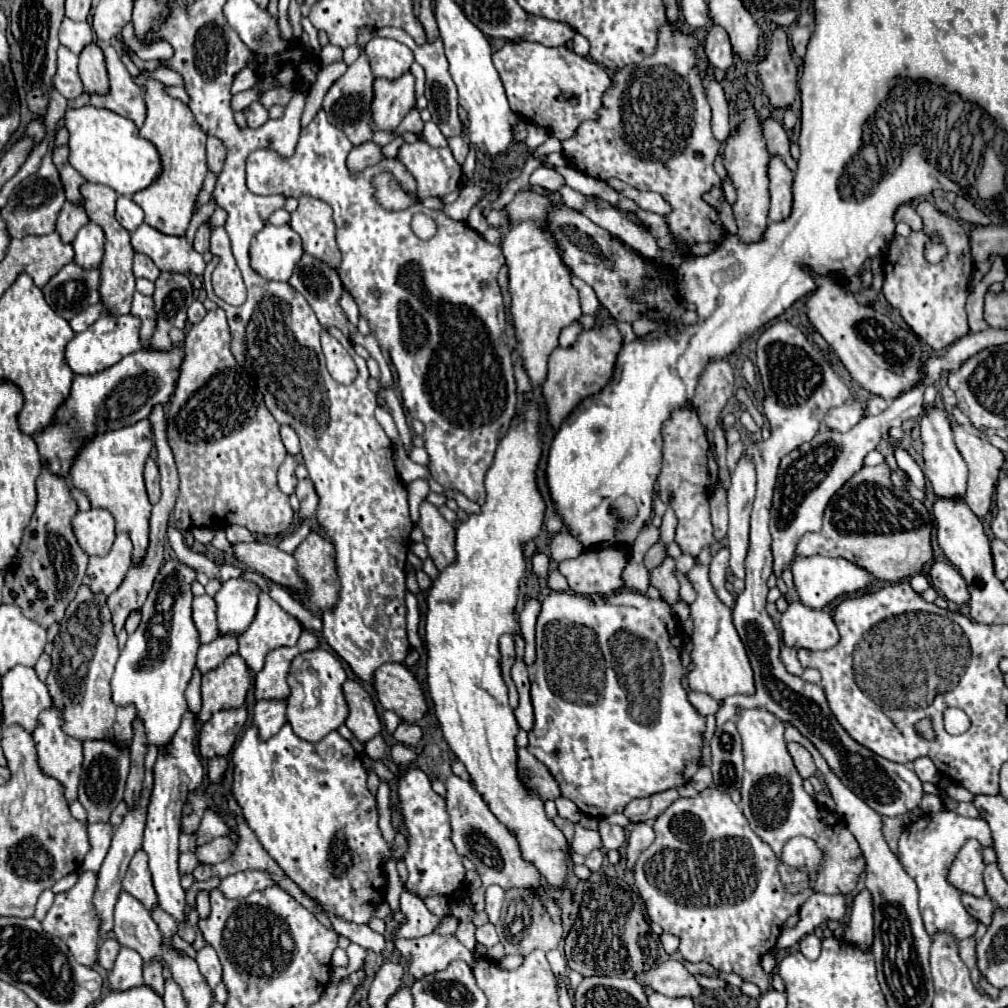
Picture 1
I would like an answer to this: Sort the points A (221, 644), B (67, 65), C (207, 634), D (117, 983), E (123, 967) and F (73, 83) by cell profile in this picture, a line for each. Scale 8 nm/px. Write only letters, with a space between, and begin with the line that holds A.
A
B F
C
D E

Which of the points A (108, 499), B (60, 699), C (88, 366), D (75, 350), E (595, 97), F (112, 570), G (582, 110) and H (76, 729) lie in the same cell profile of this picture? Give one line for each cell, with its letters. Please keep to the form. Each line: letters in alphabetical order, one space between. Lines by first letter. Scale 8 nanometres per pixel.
A
B H
C D
E G
F

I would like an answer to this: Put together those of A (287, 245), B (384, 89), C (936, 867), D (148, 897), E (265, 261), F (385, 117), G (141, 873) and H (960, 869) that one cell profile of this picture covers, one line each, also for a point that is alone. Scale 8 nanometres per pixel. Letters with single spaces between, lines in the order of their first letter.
A E
B F
C
D G
H

